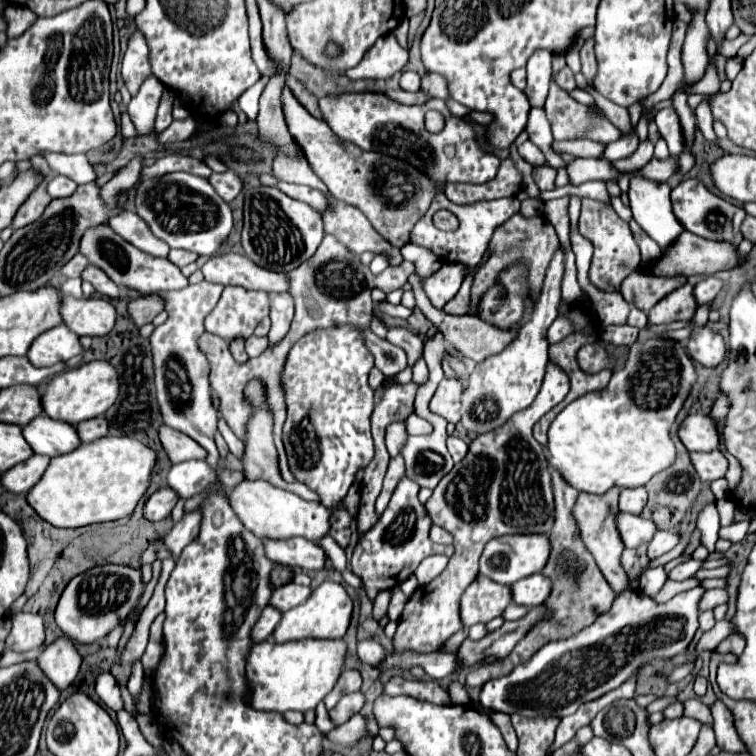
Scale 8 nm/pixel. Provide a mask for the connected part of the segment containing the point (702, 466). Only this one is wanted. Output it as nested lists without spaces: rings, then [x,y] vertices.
[[[718,449],[710,453],[690,453],[690,459],[702,481],[716,481],[718,477],[724,477],[728,469],[728,459]]]

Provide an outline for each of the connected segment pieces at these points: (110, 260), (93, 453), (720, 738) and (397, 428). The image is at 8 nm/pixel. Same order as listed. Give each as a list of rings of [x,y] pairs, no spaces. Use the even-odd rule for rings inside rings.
[[[108,223],[86,229],[86,233],[80,239],[80,253],[86,255],[86,259],[92,265],[100,267],[118,287],[134,289],[134,291],[140,291],[142,295],[158,293],[158,291],[174,291],[188,285],[188,279],[180,273],[180,269],[174,263],[170,263],[168,259],[152,257],[136,249],[132,243],[124,241],[118,233],[114,233]]]
[[[102,437],[76,451],[54,457],[40,483],[28,493],[34,511],[54,527],[84,527],[132,515],[146,493],[156,465],[156,453],[132,437]]]
[[[718,699],[710,705],[710,713],[714,719],[714,733],[716,733],[716,743],[722,751],[746,751],[744,743],[740,741],[740,737],[736,735],[734,729],[734,721],[730,715],[730,709]]]
[[[390,423],[388,429],[386,429],[386,447],[388,447],[388,453],[390,457],[396,457],[402,443],[406,441],[408,433],[404,431],[404,423]]]

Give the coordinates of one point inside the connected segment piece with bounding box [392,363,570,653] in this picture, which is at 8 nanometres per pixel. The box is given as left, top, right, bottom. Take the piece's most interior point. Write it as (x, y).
(502, 486)

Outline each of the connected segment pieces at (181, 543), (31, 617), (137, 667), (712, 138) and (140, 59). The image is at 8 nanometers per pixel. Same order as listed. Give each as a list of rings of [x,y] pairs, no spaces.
[[[192,511],[192,513],[186,513],[182,517],[180,523],[174,525],[174,529],[164,537],[164,545],[166,549],[172,553],[174,559],[178,559],[178,555],[182,553],[182,549],[192,541],[196,539],[198,535],[198,529],[200,529],[200,511]]]
[[[16,613],[12,615],[12,631],[6,637],[6,647],[16,653],[26,653],[44,643],[44,623],[40,615]]]
[[[138,661],[138,663],[134,663],[134,667],[132,667],[132,673],[130,673],[130,678],[127,683],[127,688],[129,692],[132,693],[132,697],[136,697],[136,695],[140,693],[143,681],[144,669],[142,663]]]
[[[706,103],[696,109],[696,125],[698,125],[698,129],[702,131],[702,135],[704,135],[704,139],[706,139],[708,143],[720,145],[720,141],[718,141],[714,129],[712,129],[712,113],[710,113],[710,107],[708,107]]]
[[[130,33],[128,49],[124,53],[122,61],[122,79],[130,91],[130,95],[136,95],[142,81],[150,75],[150,63],[148,63],[148,45],[142,33]]]

